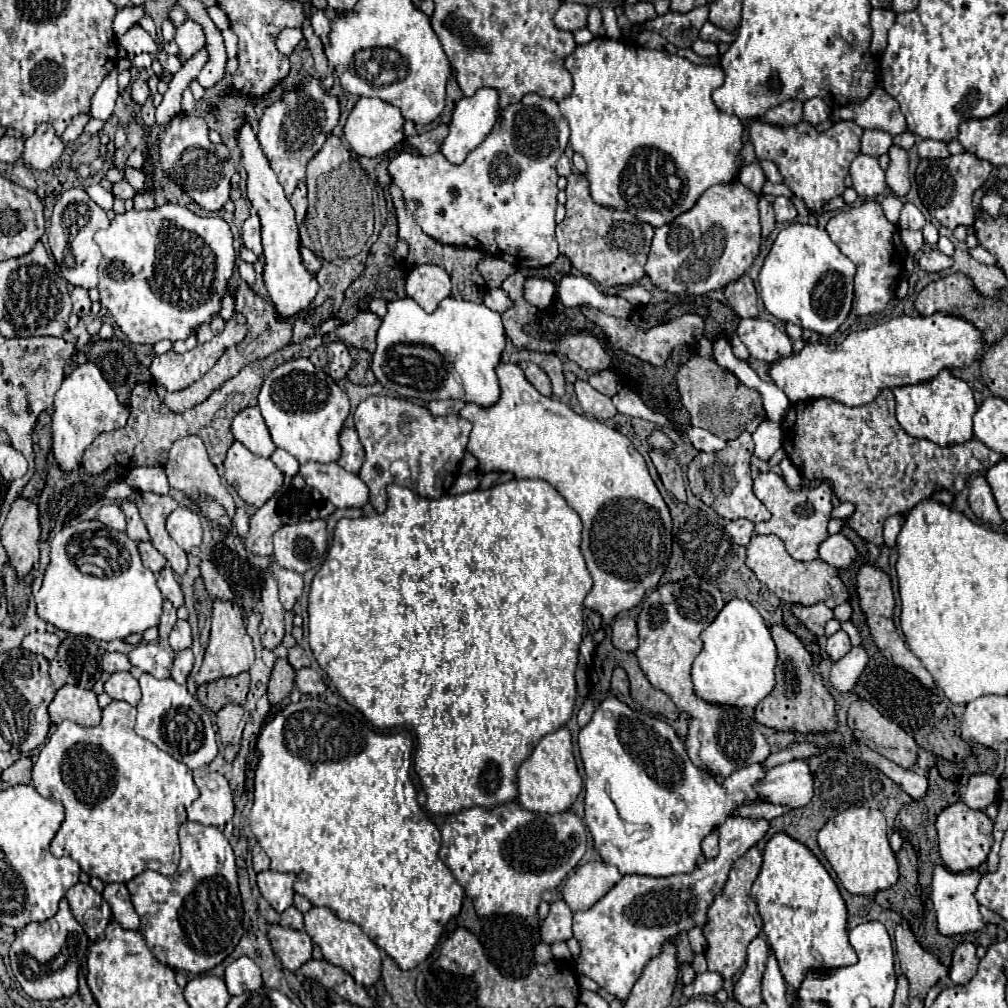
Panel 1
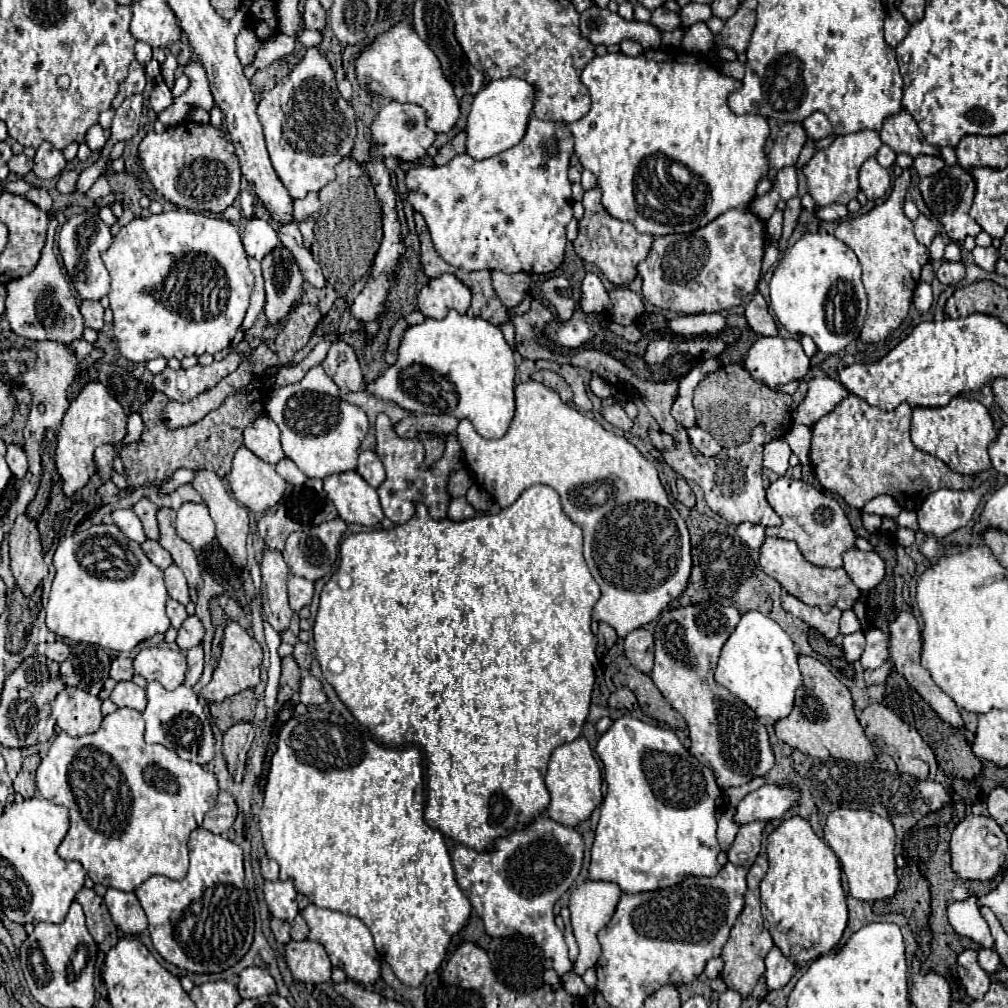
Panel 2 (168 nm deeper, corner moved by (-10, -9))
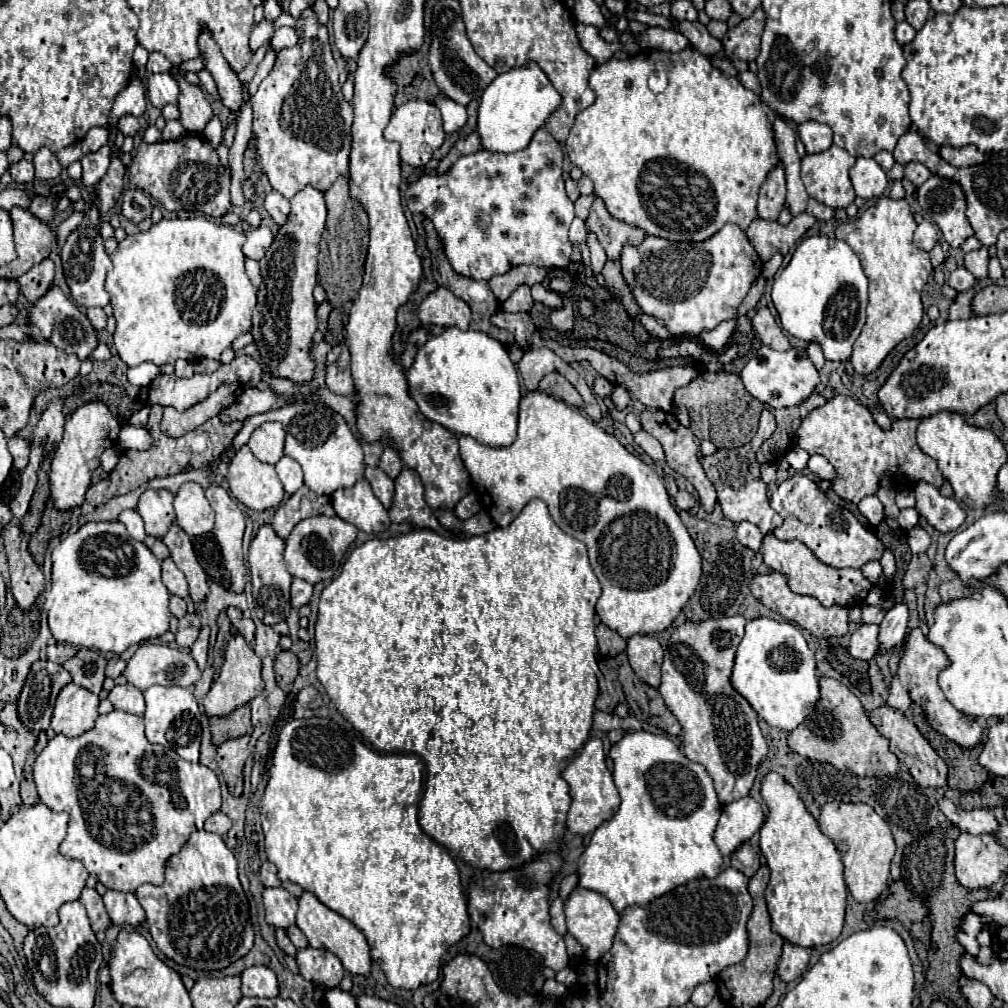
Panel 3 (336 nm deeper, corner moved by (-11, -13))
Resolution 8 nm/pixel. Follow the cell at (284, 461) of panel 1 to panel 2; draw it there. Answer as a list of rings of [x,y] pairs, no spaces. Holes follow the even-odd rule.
[[[281,459],[277,463],[277,473],[287,481],[287,483],[293,483],[293,485],[301,485],[307,481],[307,475],[291,461],[291,459]]]

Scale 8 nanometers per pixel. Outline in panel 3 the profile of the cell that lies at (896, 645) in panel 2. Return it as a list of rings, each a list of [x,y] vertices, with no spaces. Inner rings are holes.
[[[912,629],[908,639],[906,639],[906,651],[900,659],[900,665],[898,665],[898,679],[900,683],[908,689],[910,693],[910,699],[922,707],[924,711],[924,717],[926,721],[940,733],[944,735],[948,741],[960,745],[960,747],[966,747],[966,749],[972,749],[976,745],[982,743],[982,727],[978,725],[976,719],[964,715],[962,711],[958,711],[942,693],[940,685],[938,685],[938,673],[944,671],[946,667],[950,665],[948,657],[944,655],[942,649],[938,649],[936,645],[932,645],[920,629]]]

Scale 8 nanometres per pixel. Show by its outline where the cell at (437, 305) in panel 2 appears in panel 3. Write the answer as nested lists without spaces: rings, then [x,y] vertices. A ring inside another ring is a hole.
[[[438,287],[418,307],[418,319],[422,321],[422,325],[440,325],[440,327],[456,325],[458,329],[466,331],[472,313],[470,307],[462,299],[458,299],[452,291]]]

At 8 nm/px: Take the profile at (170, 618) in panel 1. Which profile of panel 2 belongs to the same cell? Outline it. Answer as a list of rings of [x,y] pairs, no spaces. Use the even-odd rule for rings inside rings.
[[[169,599],[169,601],[167,601],[167,617],[171,619],[171,625],[179,631],[181,625],[183,625],[183,621],[187,619],[187,611],[185,611],[185,607],[183,607],[181,603]]]

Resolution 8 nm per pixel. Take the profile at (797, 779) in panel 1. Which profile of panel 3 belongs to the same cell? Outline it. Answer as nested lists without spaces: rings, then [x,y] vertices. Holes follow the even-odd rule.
[[[742,797],[732,801],[722,809],[718,827],[714,831],[714,843],[722,851],[722,855],[734,853],[742,843],[750,841],[750,837],[762,827],[764,811],[756,799]]]

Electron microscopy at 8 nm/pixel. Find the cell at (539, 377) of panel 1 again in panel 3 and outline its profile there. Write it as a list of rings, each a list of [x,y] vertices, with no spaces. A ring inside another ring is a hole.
[[[550,373],[546,375],[542,381],[540,381],[540,389],[552,397],[558,397],[562,399],[564,403],[568,405],[574,405],[574,407],[582,407],[584,401],[580,397],[580,393],[572,387],[572,383],[568,379],[564,379],[562,375],[558,373]]]

